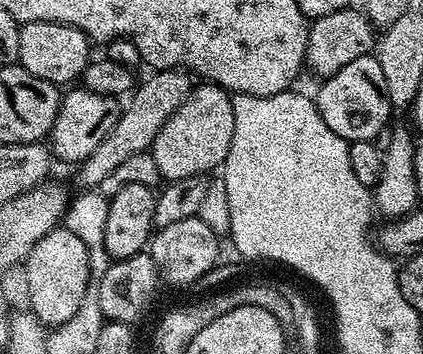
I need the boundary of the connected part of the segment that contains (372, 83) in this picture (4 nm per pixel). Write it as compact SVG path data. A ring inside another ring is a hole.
M373 53L344 64L340 72L329 75L316 93L316 105L324 124L345 142L368 142L377 139L381 130L387 129L392 107L386 95L384 72Z

